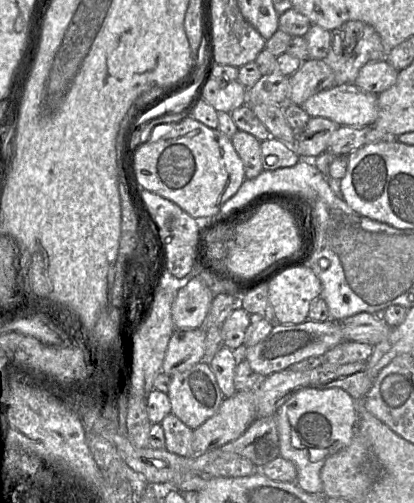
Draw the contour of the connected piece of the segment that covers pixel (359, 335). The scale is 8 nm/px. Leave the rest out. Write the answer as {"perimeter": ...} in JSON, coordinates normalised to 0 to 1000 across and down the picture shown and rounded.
{"perimeter":[[[872,620],[838,630],[821,640],[831,678],[867,678],[906,688],[925,678],[944,660],[947,650],[906,626]]]}

